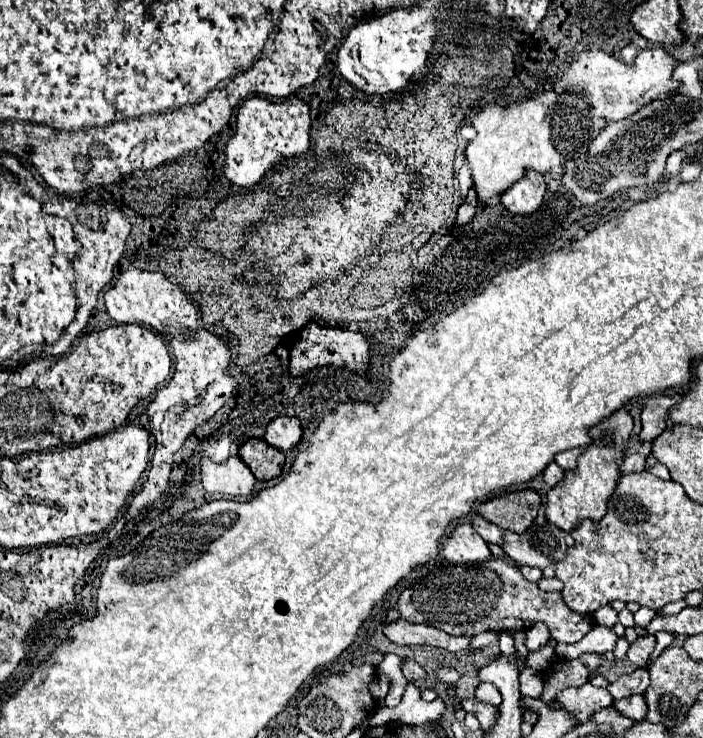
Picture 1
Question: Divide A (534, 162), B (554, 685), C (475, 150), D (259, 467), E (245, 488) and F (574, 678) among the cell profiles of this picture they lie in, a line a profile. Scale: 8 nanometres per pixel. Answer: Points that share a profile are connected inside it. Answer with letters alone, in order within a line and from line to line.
A C
B F
D
E

